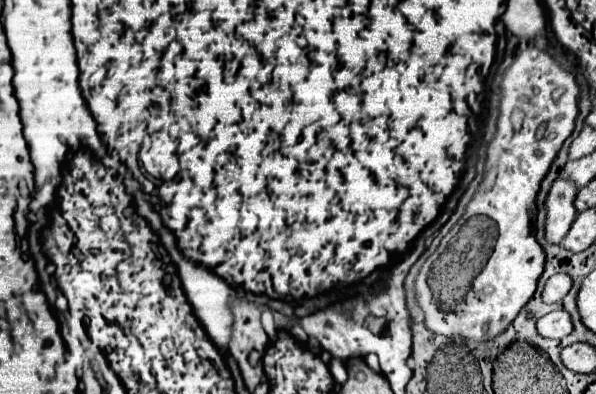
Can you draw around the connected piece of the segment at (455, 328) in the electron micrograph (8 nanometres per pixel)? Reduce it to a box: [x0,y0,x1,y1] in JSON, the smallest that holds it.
[414,41,578,343]

